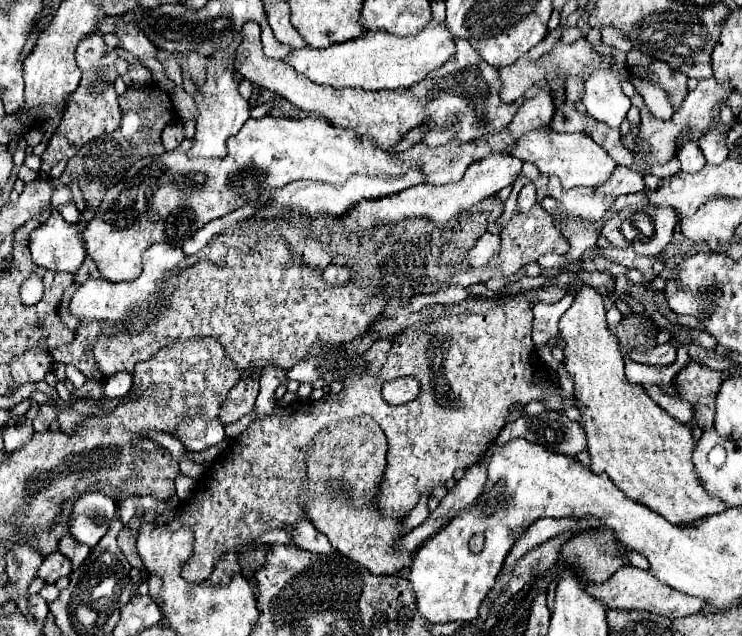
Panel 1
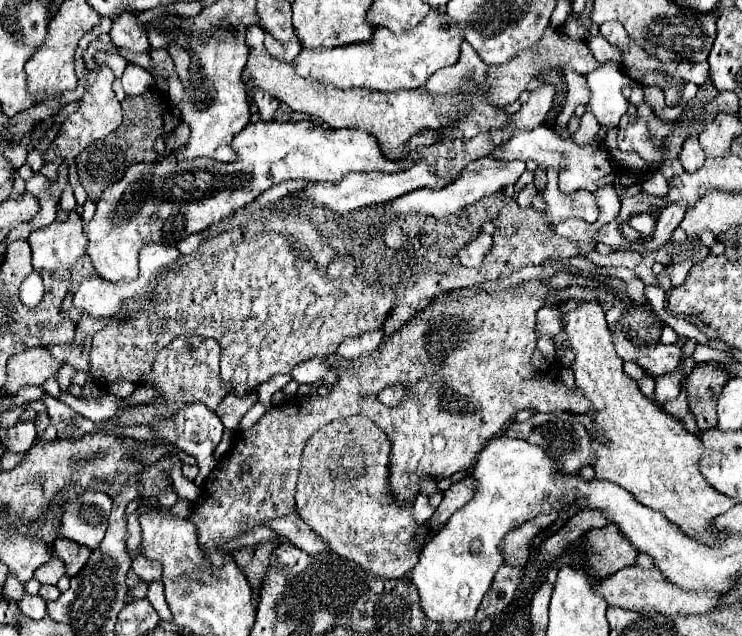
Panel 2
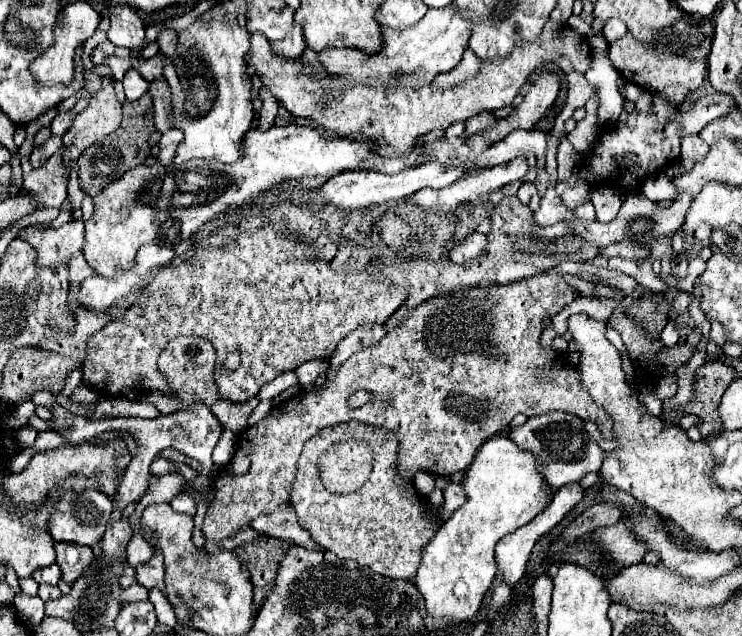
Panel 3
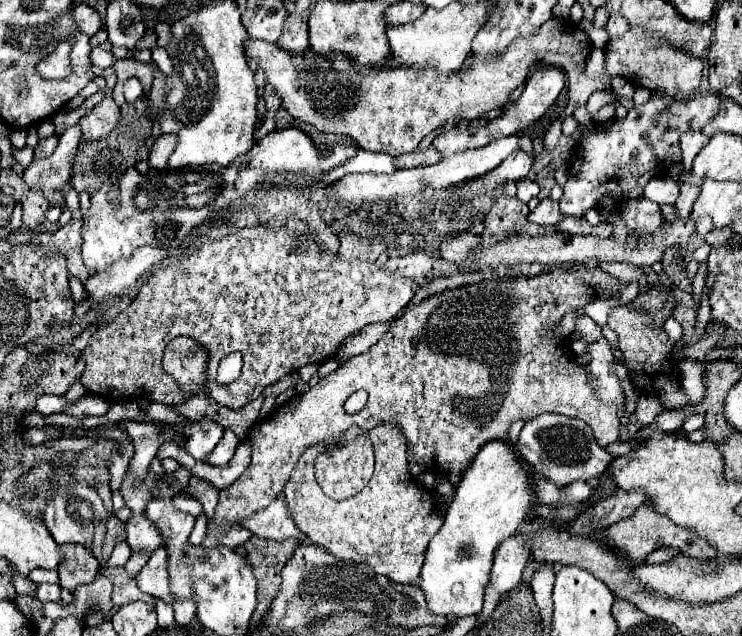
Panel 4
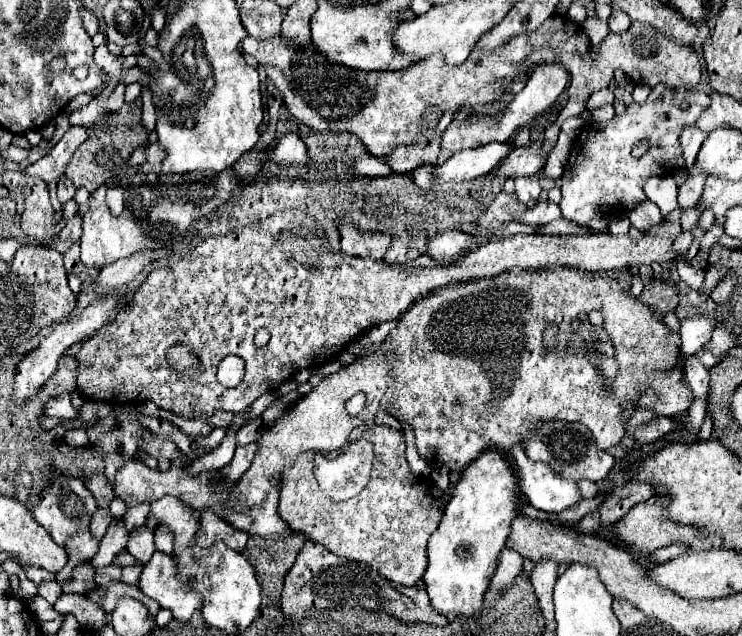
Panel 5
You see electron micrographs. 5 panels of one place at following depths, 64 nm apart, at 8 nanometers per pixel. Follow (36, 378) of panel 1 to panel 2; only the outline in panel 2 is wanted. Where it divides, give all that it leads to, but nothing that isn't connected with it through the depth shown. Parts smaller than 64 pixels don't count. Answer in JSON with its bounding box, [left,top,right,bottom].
[4,348,64,394]

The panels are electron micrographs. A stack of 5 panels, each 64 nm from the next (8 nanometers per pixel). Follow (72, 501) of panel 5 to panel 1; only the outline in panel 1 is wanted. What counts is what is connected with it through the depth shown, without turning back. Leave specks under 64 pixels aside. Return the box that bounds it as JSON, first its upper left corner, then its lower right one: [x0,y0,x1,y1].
[70,492,116,546]

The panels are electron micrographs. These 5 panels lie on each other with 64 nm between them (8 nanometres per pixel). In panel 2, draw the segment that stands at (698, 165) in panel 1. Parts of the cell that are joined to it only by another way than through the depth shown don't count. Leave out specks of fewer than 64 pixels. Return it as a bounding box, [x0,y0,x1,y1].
[678,138,706,172]

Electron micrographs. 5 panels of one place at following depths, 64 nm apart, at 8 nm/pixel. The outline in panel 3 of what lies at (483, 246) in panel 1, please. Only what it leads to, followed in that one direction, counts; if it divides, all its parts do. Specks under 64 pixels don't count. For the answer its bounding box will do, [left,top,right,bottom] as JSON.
[450,232,488,266]

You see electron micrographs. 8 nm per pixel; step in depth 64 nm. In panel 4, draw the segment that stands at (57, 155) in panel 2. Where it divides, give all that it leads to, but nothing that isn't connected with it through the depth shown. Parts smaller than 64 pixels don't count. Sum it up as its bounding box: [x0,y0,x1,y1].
[78,88,120,146]

